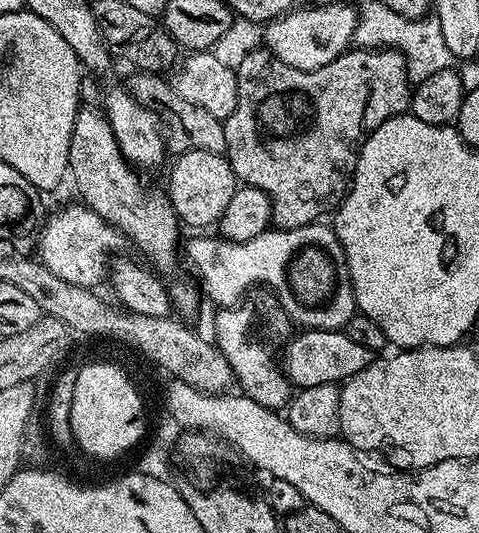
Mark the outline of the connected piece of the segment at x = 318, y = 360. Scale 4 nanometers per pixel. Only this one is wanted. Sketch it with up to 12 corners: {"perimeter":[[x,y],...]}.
{"perimeter":[[308,329],[284,346],[299,389],[341,383],[377,356],[344,330]]}

